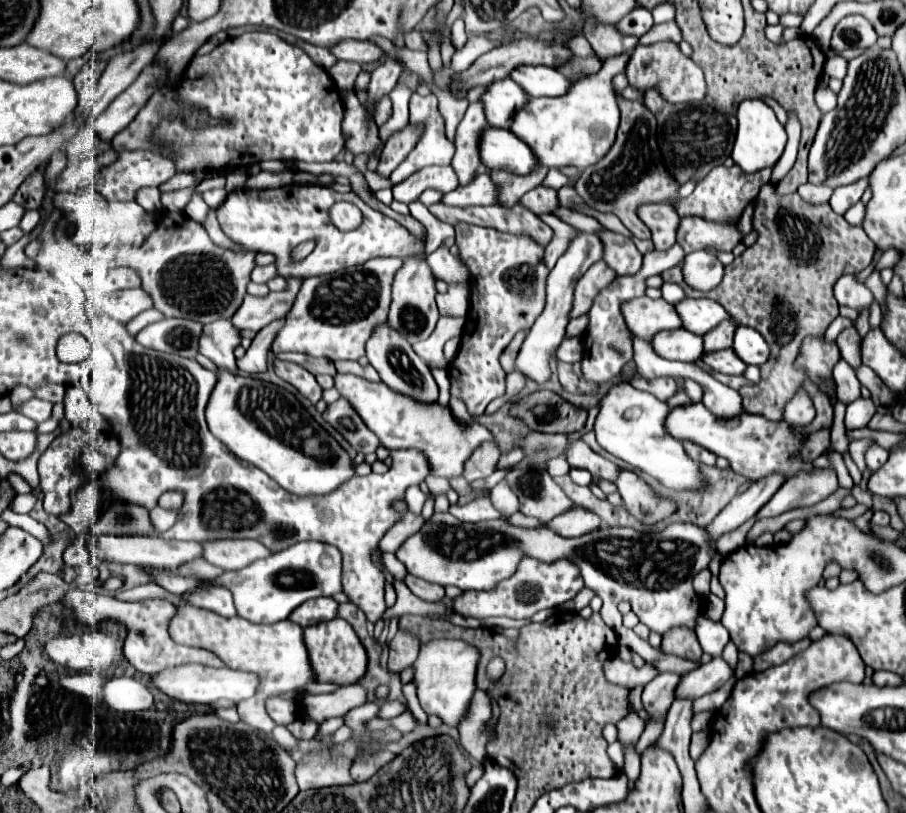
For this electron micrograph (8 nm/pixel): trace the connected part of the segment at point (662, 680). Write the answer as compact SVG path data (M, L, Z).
M664 672L664 674L658 674L650 684L644 686L642 704L644 704L644 710L648 712L648 722L666 718L668 708L674 702L674 688L678 680L680 676Z

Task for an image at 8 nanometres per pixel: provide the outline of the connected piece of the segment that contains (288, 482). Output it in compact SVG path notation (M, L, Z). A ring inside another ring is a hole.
M218 370L218 382L206 404L206 422L210 432L220 442L224 442L226 448L232 450L232 454L264 470L272 480L276 480L282 488L294 494L300 494L300 496L328 494L354 476L354 466L346 450L342 450L340 444L332 436L328 436L328 432L320 428L318 422L310 418L310 414L302 408L302 404L290 392L270 382L264 382L252 376L232 374L228 370Z

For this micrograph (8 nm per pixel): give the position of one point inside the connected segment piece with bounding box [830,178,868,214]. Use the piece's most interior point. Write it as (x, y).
(843, 198)

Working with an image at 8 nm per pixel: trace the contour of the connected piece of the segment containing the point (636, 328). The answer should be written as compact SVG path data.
M642 296L624 302L622 316L626 318L626 326L630 326L630 332L648 342L660 330L674 330L682 326L674 306L662 298L652 300L648 296Z

